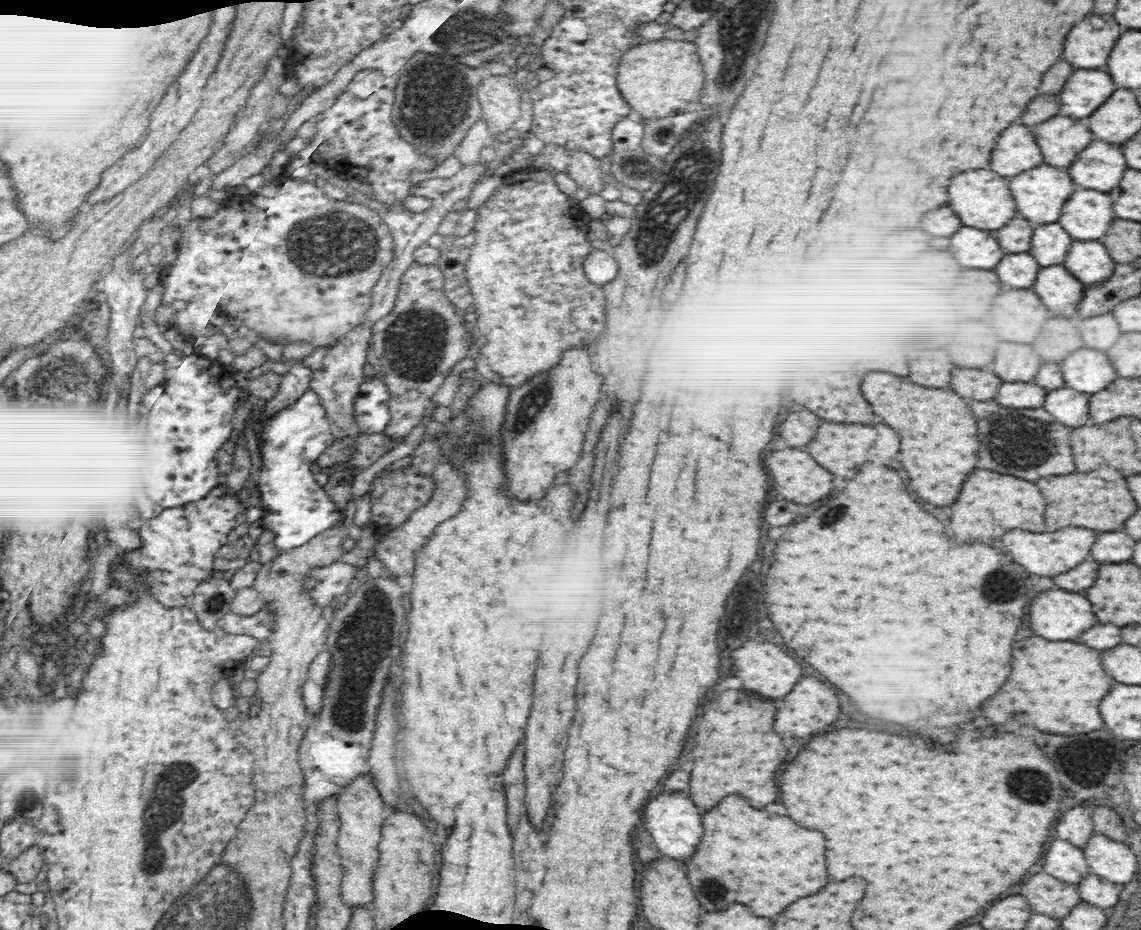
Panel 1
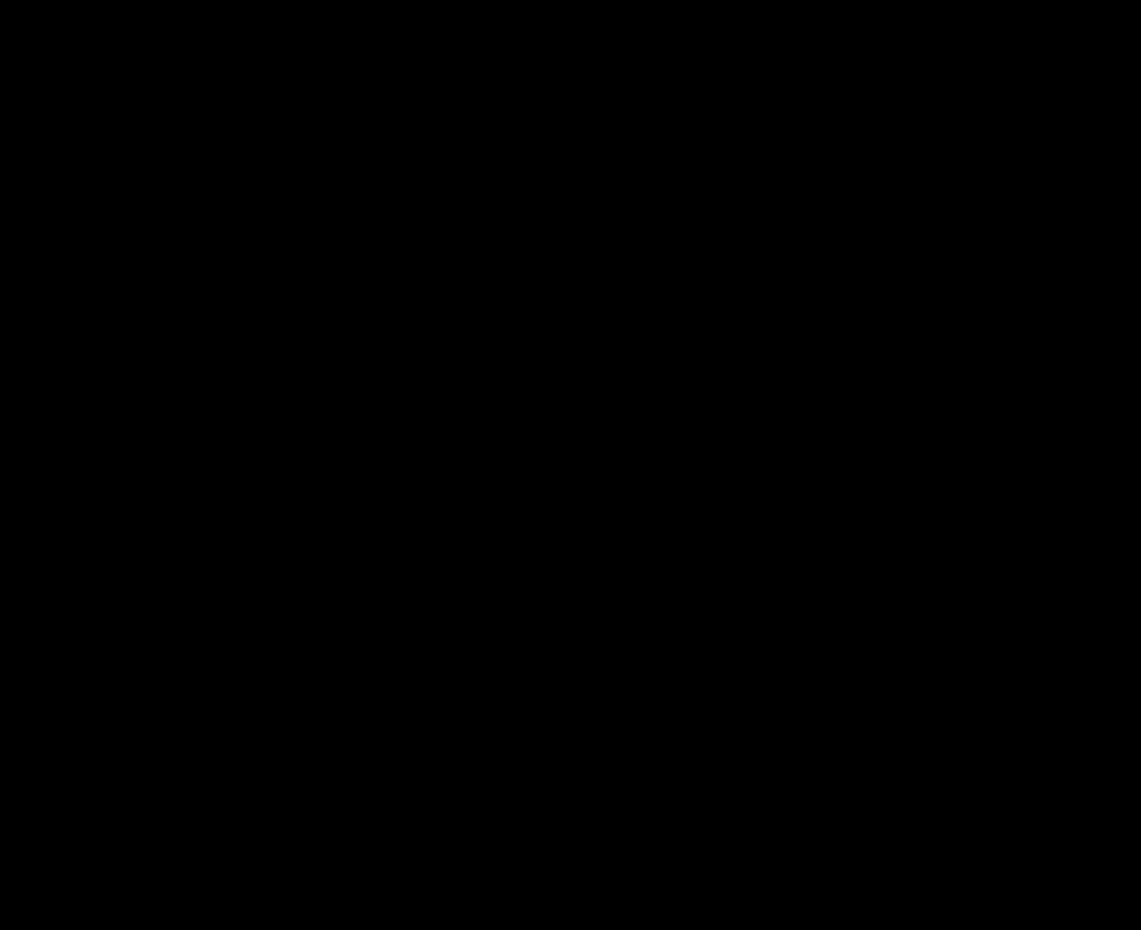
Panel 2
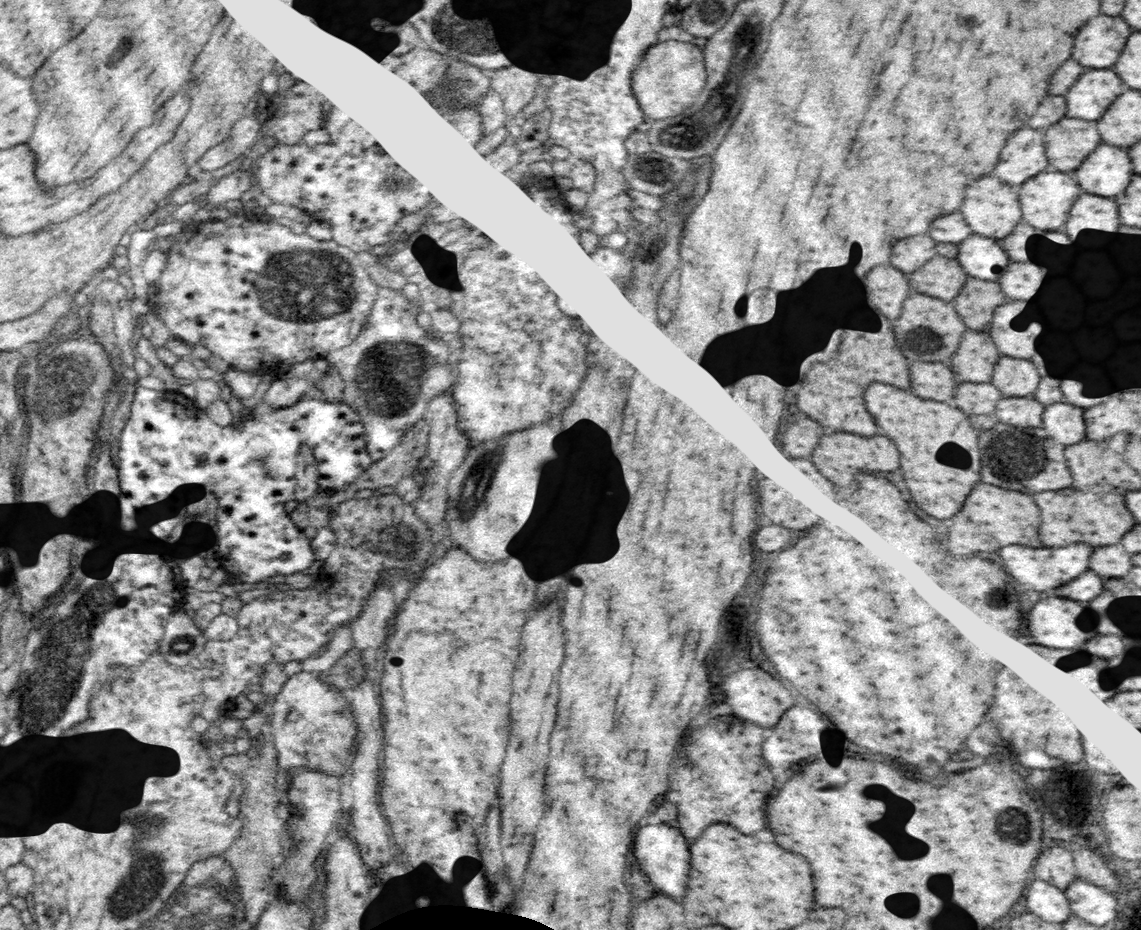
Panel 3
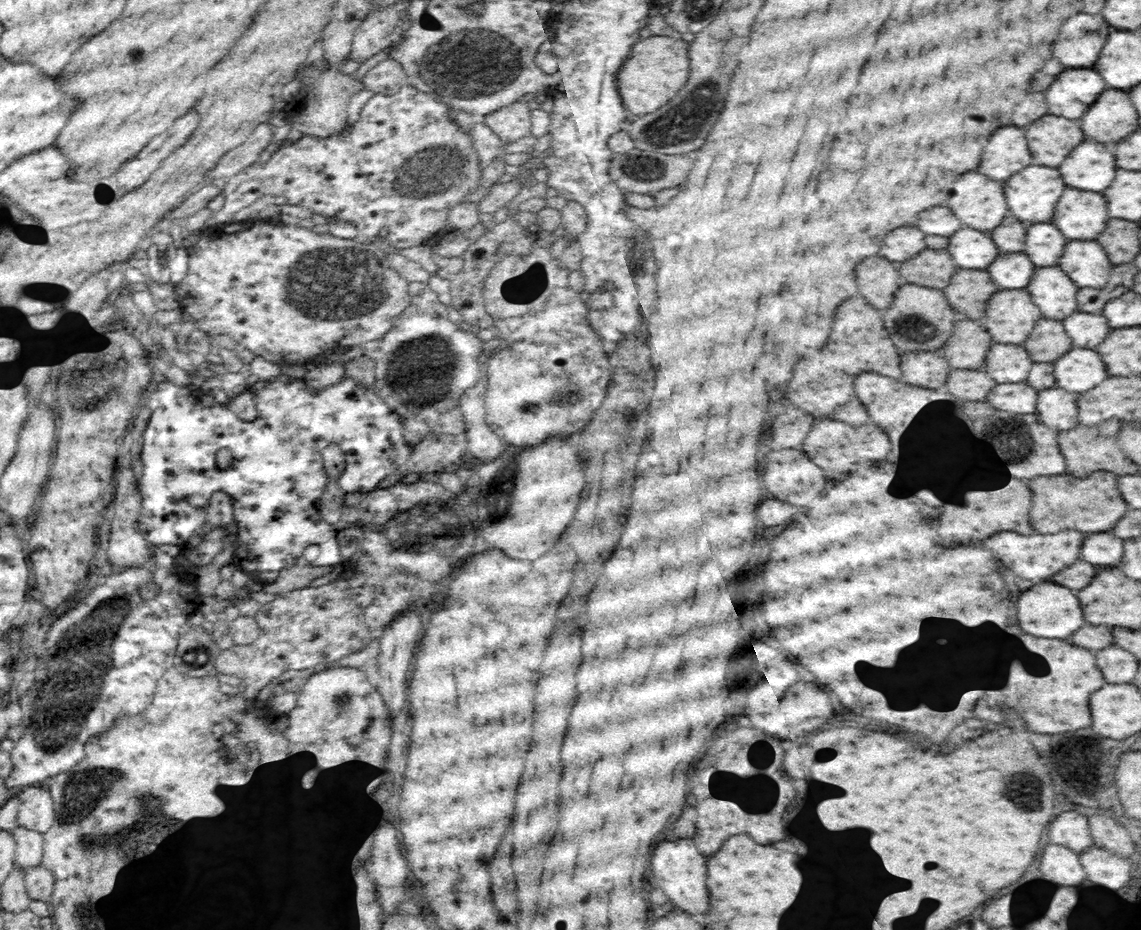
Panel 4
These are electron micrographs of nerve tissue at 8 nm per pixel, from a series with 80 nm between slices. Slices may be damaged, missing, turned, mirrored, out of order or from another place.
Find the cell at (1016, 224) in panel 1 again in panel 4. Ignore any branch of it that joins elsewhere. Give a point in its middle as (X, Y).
(1010, 236)

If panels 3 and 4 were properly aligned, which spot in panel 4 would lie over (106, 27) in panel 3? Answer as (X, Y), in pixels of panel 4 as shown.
(121, 38)

